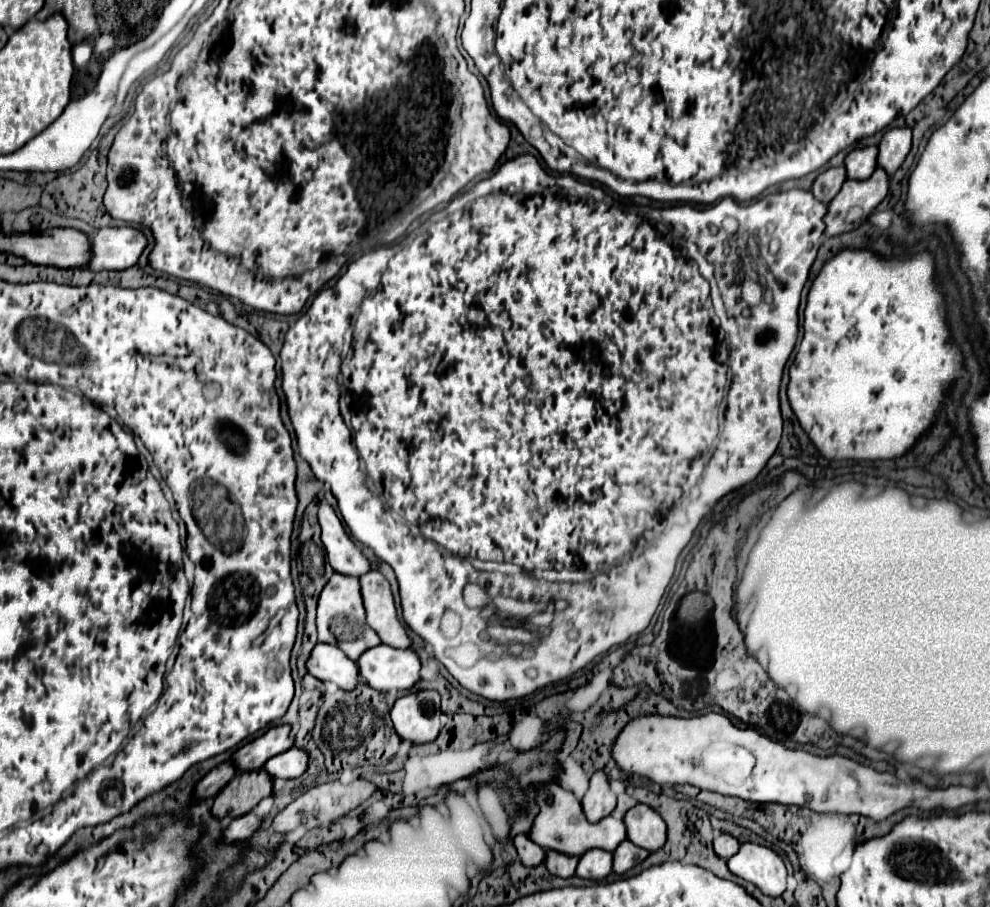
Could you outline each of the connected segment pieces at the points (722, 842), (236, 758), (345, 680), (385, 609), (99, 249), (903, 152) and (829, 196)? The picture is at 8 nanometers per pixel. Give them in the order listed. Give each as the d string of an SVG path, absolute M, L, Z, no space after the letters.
M719 834L715 840L713 840L713 848L717 852L717 856L729 860L733 854L737 854L739 850L739 840L731 834Z
M277 726L277 728L271 728L269 732L265 732L263 736L241 746L231 758L235 768L239 772L261 770L269 758L291 748L293 742L289 738L289 730L291 730L289 726Z
M317 642L305 666L311 676L335 682L343 690L353 690L357 686L357 664L345 658L345 654L341 654L341 650L333 644Z
M369 570L359 578L359 582L367 612L367 624L377 632L383 644L389 644L393 648L409 648L411 640L397 620L393 594L385 576L377 570Z
M131 226L99 228L89 240L91 258L87 262L87 268L93 272L125 270L129 266L135 266L147 244L145 236Z
M893 128L883 136L879 144L877 166L883 168L889 176L893 176L897 168L903 164L909 150L911 150L911 128Z
M843 166L829 168L829 170L825 170L825 172L821 172L817 176L811 192L813 192L813 196L819 202L829 204L835 198L835 194L841 190L841 186L843 186L845 180L847 180L847 176L845 176L845 168Z

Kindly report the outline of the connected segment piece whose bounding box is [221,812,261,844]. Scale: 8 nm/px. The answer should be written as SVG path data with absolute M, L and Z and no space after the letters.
M249 812L249 814L233 820L227 828L223 828L221 836L223 836L225 844L233 844L233 842L239 842L239 840L249 838L249 836L259 828L259 824L261 824L259 818Z

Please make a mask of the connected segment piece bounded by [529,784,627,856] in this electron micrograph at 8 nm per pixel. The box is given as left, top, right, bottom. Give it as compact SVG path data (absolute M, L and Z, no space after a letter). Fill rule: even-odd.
M537 784L535 794L537 794L539 814L533 820L529 838L545 850L557 850L557 852L571 854L571 856L581 856L591 848L603 848L611 852L619 846L619 842L627 838L625 824L621 820L615 820L613 816L607 816L601 822L591 824L585 818L581 802L575 798L575 794L569 790L563 790L559 784Z

